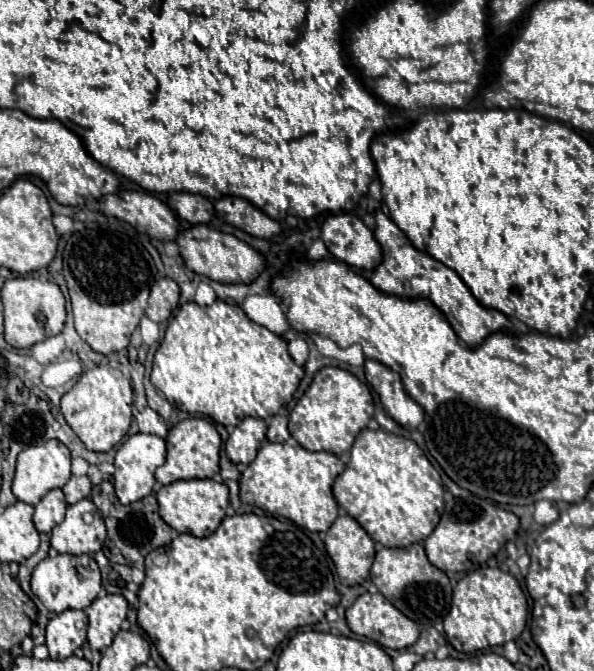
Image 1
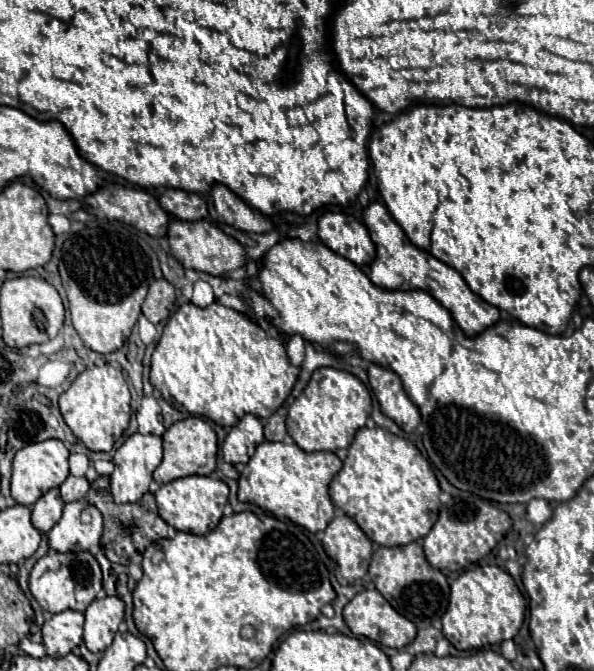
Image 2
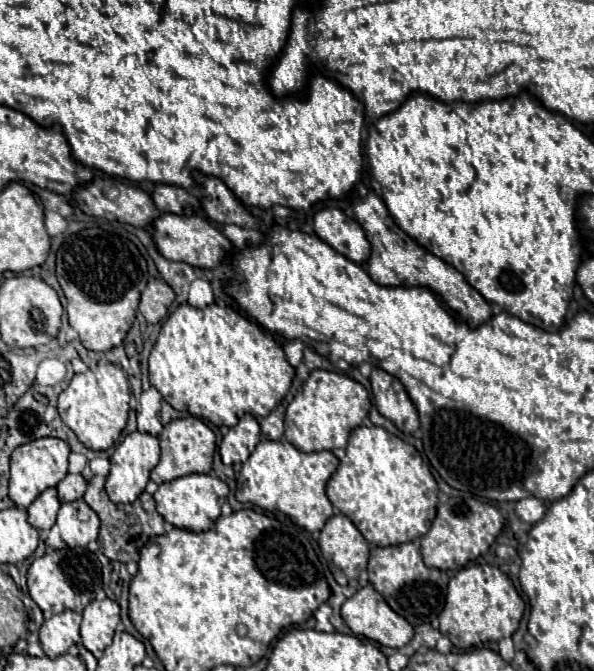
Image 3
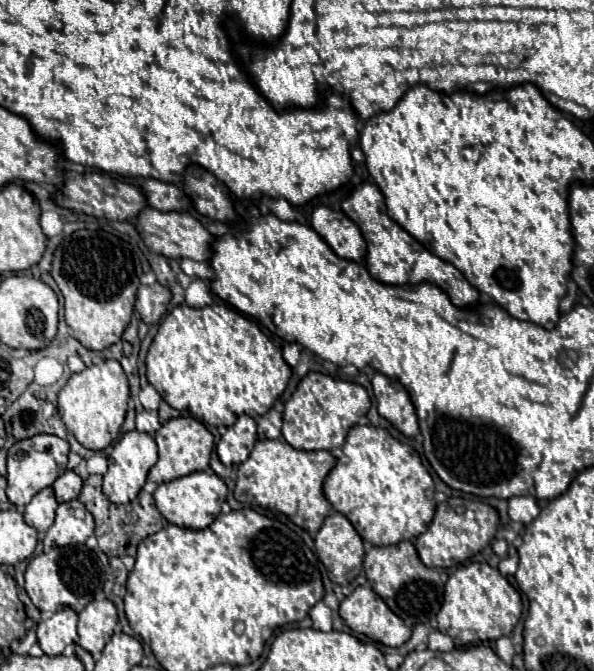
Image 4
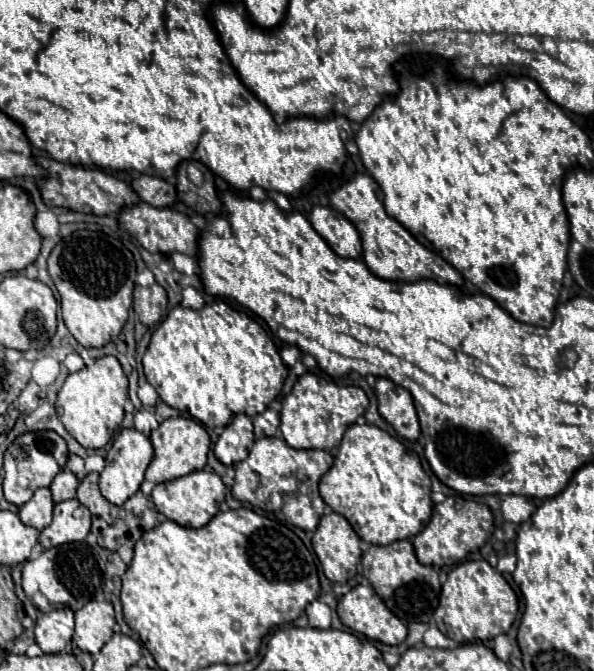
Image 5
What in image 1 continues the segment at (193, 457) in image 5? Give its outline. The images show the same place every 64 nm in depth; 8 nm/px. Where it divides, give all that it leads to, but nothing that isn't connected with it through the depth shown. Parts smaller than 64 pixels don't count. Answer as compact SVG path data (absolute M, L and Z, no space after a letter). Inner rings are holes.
M186 418L170 428L166 436L166 462L156 470L160 484L170 484L188 478L212 478L218 474L220 460L220 434L204 418Z

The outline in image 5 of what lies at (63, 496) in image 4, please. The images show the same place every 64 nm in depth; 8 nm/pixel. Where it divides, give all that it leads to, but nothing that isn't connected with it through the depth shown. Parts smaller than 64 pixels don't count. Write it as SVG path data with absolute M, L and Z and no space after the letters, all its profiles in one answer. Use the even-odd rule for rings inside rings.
M60 470L50 484L52 500L64 502L64 500L76 498L76 488L78 488L78 478L70 470Z

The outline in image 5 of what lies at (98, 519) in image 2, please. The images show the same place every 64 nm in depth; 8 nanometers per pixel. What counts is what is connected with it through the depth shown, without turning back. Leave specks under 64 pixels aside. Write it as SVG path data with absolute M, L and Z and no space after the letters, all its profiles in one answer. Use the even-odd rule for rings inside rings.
M64 500L54 506L52 524L40 530L40 544L44 548L82 542L90 532L90 512L78 500Z

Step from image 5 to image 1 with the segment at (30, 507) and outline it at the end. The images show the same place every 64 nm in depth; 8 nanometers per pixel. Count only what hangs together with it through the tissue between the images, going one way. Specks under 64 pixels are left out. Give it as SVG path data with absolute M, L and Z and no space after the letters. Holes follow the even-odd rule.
M60 488L50 490L36 506L34 506L34 526L38 532L50 534L50 530L64 520L66 500Z

